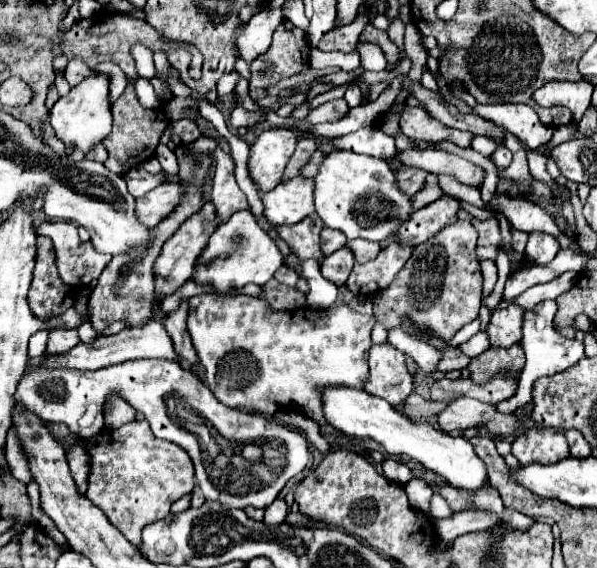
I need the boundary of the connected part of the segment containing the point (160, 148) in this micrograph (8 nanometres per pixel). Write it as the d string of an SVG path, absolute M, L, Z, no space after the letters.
M159 144L156 149L156 158L161 164L162 170L167 175L176 175L179 171L177 158L173 151L171 151L166 145Z

